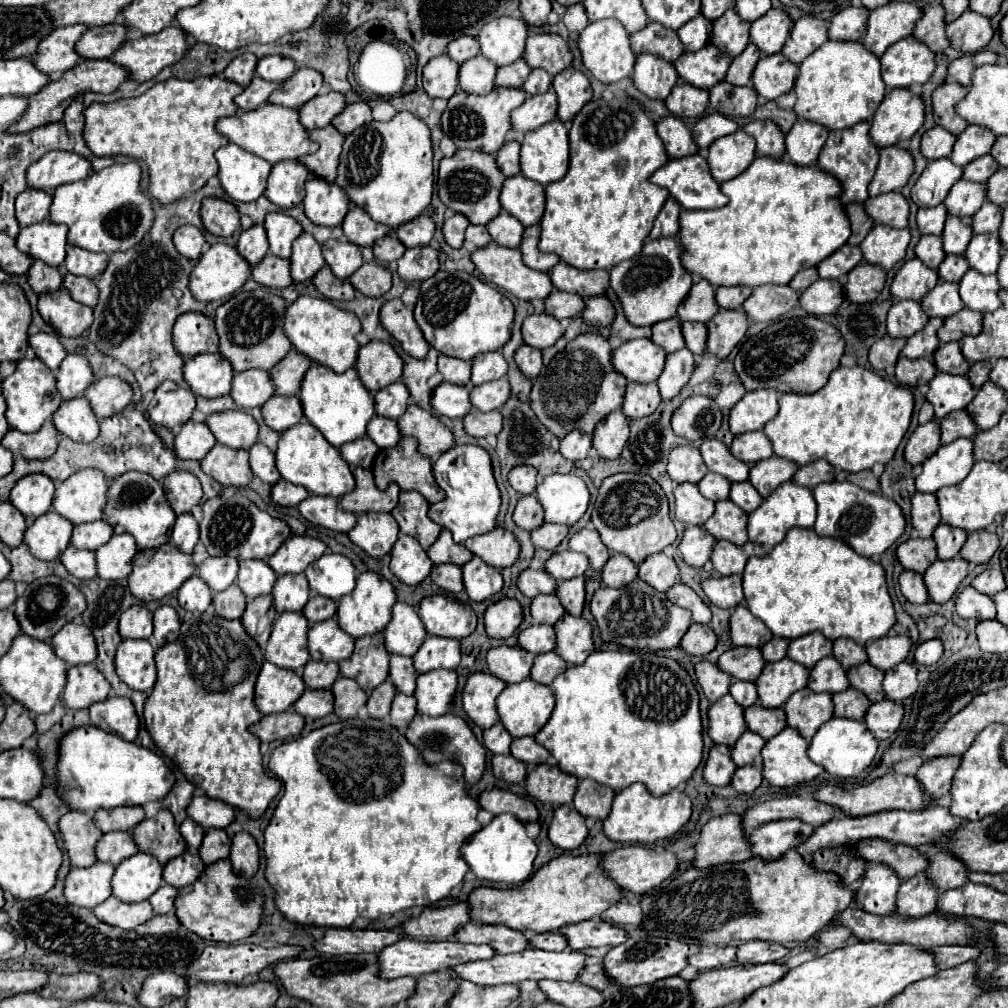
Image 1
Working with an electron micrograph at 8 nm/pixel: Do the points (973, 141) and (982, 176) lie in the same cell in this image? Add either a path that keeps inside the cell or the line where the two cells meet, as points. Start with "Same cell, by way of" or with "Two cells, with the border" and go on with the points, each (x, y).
Two cells, with the border (964, 169), (965, 167), (967, 167), (968, 164), (971, 164), (974, 160), (980, 158), (980, 156), (990, 154)

